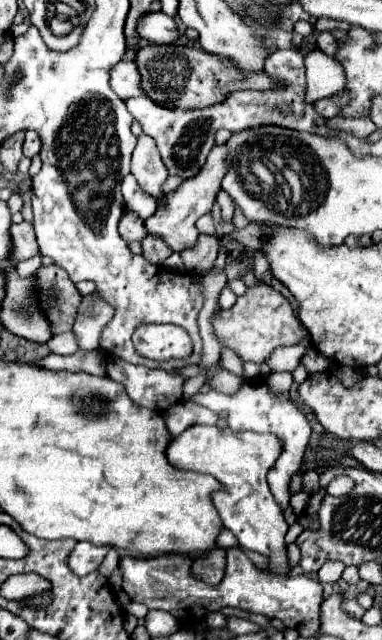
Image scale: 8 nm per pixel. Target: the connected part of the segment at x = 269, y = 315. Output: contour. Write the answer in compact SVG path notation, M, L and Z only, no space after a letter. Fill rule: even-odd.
M266 284L248 288L248 292L240 296L230 310L214 314L212 326L220 344L234 350L244 362L266 362L268 356L280 346L294 346L302 342L310 344L308 330L294 316L292 304L280 292Z

